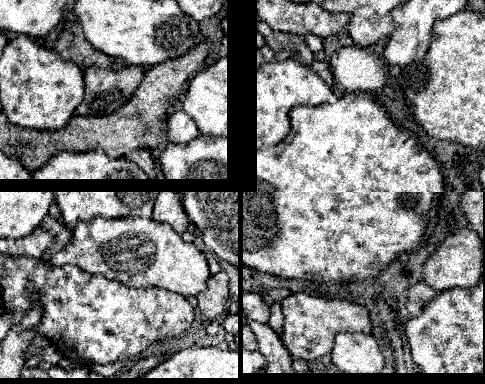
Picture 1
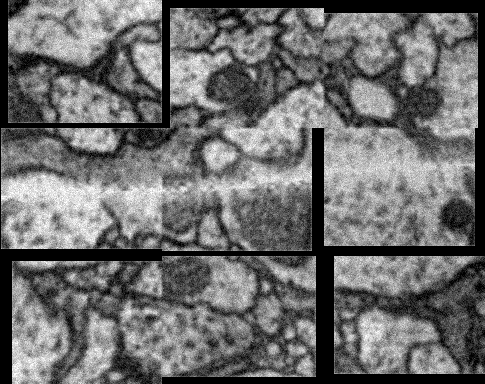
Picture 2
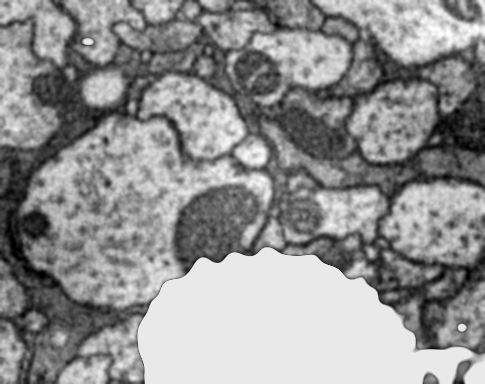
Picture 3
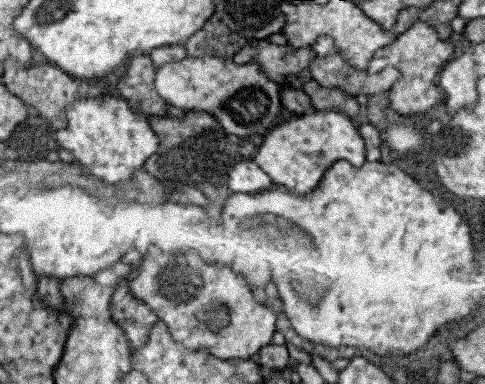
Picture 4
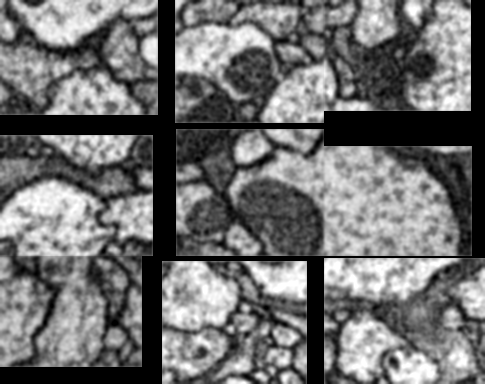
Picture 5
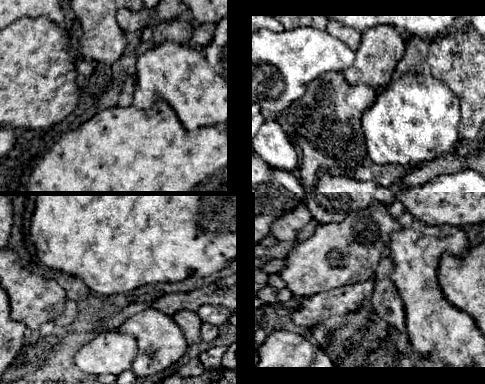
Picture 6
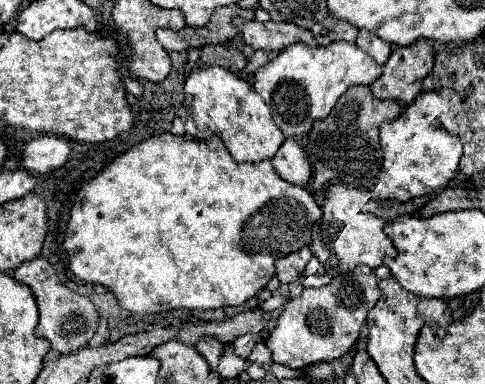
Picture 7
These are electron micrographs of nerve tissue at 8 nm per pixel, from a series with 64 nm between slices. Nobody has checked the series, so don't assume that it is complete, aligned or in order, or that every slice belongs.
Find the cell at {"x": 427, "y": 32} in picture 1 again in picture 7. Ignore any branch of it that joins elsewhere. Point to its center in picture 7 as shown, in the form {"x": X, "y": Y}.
{"x": 59, "y": 10}

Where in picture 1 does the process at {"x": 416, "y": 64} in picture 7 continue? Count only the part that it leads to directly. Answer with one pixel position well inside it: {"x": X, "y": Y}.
{"x": 72, "y": 46}

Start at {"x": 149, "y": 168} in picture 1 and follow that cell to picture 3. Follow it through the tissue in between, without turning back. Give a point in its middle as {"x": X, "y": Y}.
{"x": 297, "y": 180}

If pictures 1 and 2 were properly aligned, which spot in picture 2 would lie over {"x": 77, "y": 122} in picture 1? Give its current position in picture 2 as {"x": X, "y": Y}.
{"x": 127, "y": 149}

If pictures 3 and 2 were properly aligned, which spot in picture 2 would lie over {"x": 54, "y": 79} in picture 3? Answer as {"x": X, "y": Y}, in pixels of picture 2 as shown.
{"x": 417, "y": 93}

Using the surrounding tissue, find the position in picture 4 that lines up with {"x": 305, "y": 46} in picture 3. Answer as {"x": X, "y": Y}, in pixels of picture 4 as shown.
{"x": 202, "y": 72}

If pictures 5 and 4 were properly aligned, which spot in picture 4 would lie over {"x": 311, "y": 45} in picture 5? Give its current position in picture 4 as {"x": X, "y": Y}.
{"x": 313, "y": 92}

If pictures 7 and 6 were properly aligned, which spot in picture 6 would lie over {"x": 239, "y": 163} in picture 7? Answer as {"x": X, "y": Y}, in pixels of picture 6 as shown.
{"x": 193, "y": 127}

